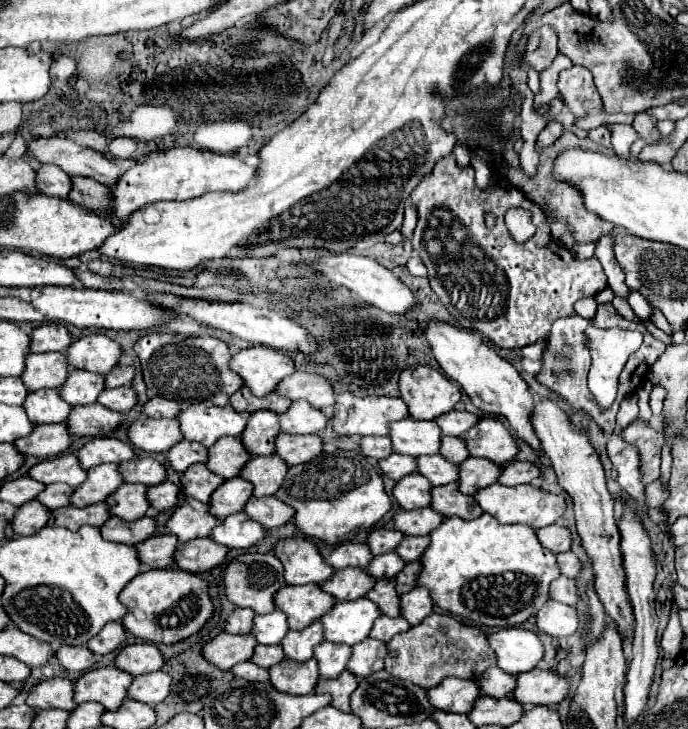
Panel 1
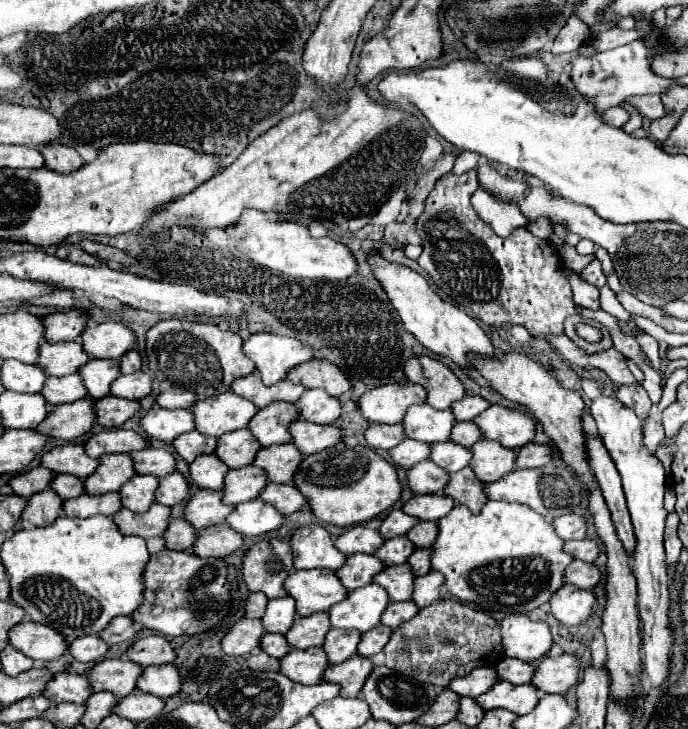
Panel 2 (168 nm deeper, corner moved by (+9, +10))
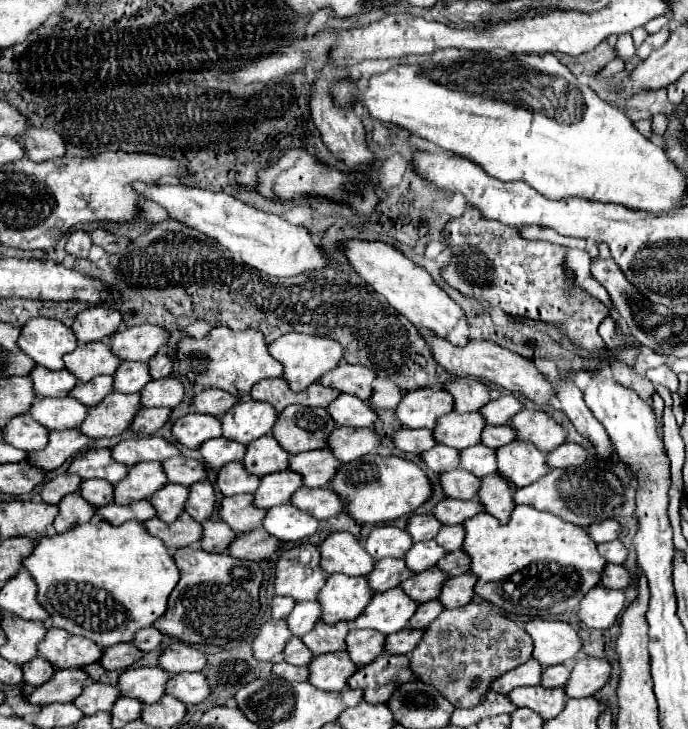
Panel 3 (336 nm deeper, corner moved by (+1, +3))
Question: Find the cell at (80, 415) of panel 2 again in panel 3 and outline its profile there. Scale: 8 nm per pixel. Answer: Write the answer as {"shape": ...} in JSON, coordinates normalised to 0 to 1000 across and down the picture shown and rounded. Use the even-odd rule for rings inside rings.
{"shape":[[[161,539],[158,545],[153,545],[153,550],[147,550],[147,556],[138,556],[129,561],[126,575],[118,580],[118,594],[144,602],[144,599],[164,599],[164,597],[176,597],[179,591],[188,588],[188,583],[193,580],[193,572],[199,569],[199,564],[205,561],[205,539],[193,539],[193,542],[182,542],[182,539]]]}

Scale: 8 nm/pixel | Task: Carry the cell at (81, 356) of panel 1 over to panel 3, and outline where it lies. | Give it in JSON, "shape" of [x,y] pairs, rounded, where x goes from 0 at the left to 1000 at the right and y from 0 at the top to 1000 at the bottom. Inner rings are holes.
{"shape":[[[199,446],[182,449],[164,462],[158,462],[158,473],[164,484],[173,487],[176,495],[190,495],[185,490],[199,490],[214,498],[240,471],[246,468],[246,454],[231,446]]]}

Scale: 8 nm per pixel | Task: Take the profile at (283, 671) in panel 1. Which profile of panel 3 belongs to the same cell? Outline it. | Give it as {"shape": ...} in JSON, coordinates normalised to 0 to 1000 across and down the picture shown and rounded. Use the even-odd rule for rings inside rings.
{"shape":[[[490,893],[458,901],[449,918],[452,918],[449,926],[452,940],[469,948],[499,948],[504,942],[507,929],[519,920],[519,912],[510,907],[504,893]]]}

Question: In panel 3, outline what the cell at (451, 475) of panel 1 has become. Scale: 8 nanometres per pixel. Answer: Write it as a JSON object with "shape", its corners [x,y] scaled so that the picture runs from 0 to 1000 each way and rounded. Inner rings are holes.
{"shape":[[[690,610],[670,619],[670,641],[693,654],[722,649],[722,621],[708,610]]]}

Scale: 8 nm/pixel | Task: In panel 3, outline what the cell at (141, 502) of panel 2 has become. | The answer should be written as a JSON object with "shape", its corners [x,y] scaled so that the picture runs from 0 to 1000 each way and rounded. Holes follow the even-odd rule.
{"shape":[[[243,663],[237,671],[231,671],[228,676],[222,676],[217,682],[217,687],[228,698],[228,709],[231,712],[237,712],[240,717],[251,717],[266,704],[272,679],[275,679],[272,668]]]}

